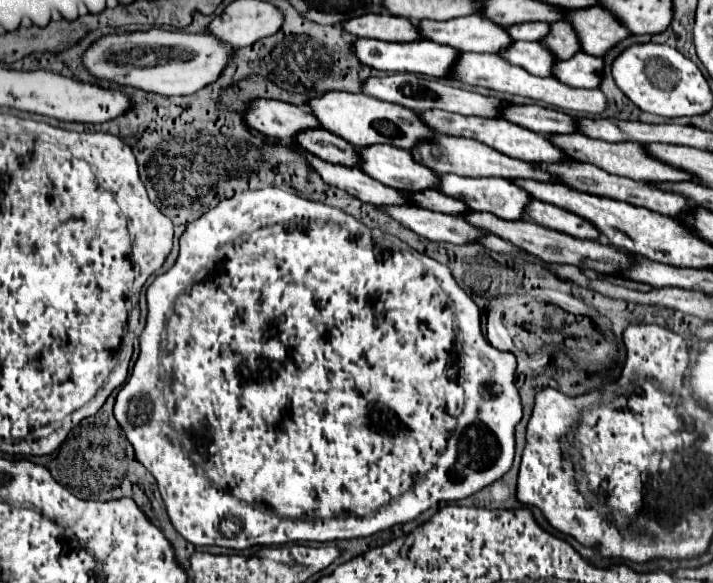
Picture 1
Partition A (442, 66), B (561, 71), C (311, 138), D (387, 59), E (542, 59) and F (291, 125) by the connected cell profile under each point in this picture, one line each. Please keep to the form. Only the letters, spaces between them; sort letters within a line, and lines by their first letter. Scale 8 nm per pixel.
A D
B
C
E
F

